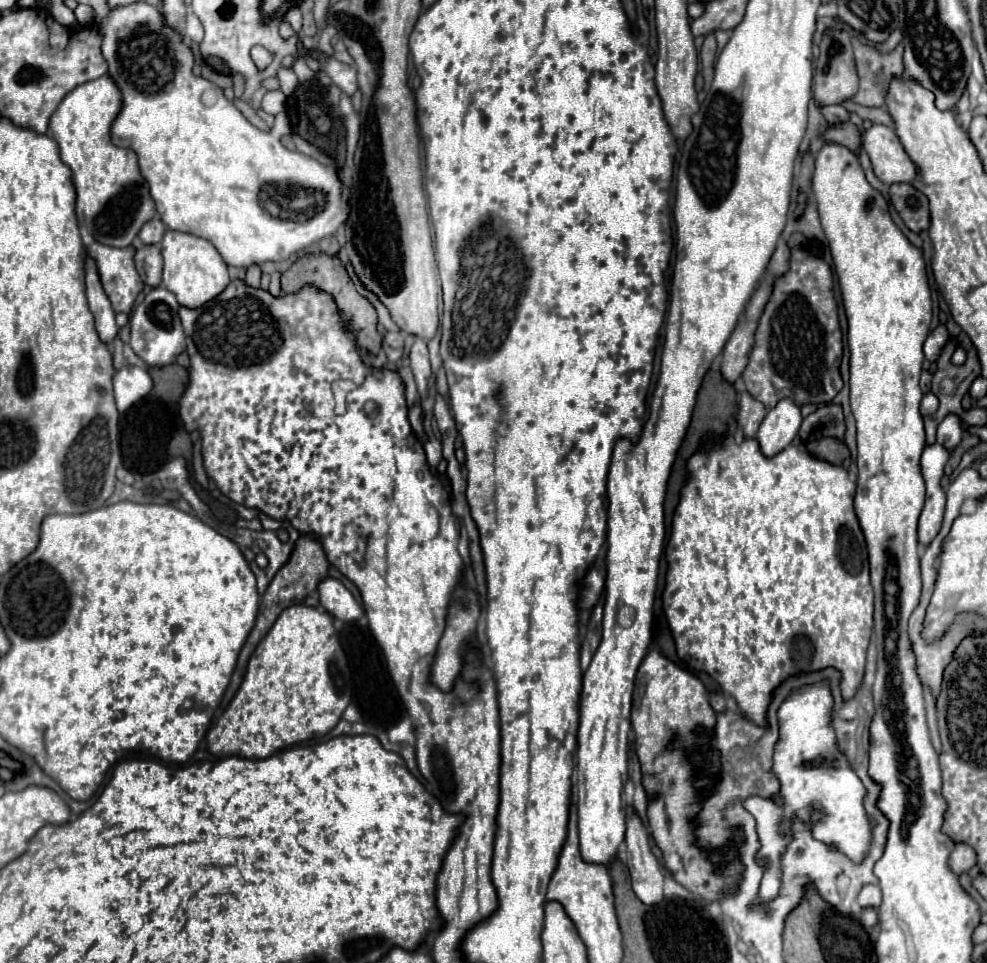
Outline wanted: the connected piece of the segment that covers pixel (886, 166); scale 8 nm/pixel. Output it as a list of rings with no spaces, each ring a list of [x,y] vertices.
[[[873,124],[863,134],[863,148],[871,158],[875,176],[883,184],[915,180],[917,166],[911,162],[911,158],[903,150],[893,128]]]

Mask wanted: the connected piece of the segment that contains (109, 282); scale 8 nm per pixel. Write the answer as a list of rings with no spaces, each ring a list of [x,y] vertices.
[[[101,242],[87,244],[87,254],[95,260],[97,272],[113,310],[129,314],[137,294],[143,290],[143,282],[135,272],[135,246],[115,248]]]

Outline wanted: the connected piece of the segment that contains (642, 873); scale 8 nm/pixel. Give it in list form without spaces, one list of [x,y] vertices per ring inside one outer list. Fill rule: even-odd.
[[[631,816],[631,820],[627,822],[625,846],[627,846],[627,868],[635,896],[647,906],[659,904],[663,900],[665,874],[657,858],[651,854],[647,842],[647,828],[637,816]]]

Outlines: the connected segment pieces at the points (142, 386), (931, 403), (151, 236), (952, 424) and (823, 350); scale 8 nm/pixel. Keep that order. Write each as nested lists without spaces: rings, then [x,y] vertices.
[[[123,366],[113,378],[113,388],[117,408],[119,412],[125,412],[143,396],[149,394],[149,390],[153,388],[153,380],[149,372],[141,366]]]
[[[925,394],[923,396],[923,400],[921,400],[921,414],[923,416],[929,416],[929,414],[935,414],[935,410],[937,410],[937,398],[933,396],[933,394]]]
[[[155,216],[153,220],[149,220],[141,232],[139,232],[139,242],[141,244],[159,244],[163,240],[165,234],[165,224],[161,222],[159,216]]]
[[[949,414],[937,428],[937,442],[947,450],[953,450],[961,442],[961,436],[963,436],[961,420],[955,414]]]
[[[791,248],[791,268],[787,274],[777,278],[771,300],[759,320],[755,332],[755,344],[749,356],[749,364],[743,372],[743,380],[753,398],[761,400],[765,406],[773,408],[781,398],[793,398],[799,406],[803,404],[829,404],[835,394],[843,388],[839,374],[841,364],[841,328],[837,316],[837,304],[833,298],[833,274],[829,264],[821,258],[811,256],[803,248]]]

